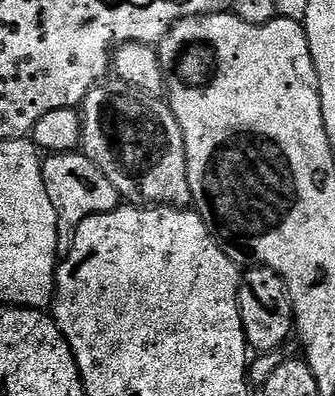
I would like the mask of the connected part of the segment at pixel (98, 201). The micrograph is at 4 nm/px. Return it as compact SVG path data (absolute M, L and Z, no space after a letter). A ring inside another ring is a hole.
M81 151L68 153L51 153L42 162L44 187L48 190L48 199L52 199L52 207L56 207L58 216L58 255L64 258L70 254L70 242L75 231L92 215L112 213L119 208L120 198L116 187L104 179L104 171L100 171Z

